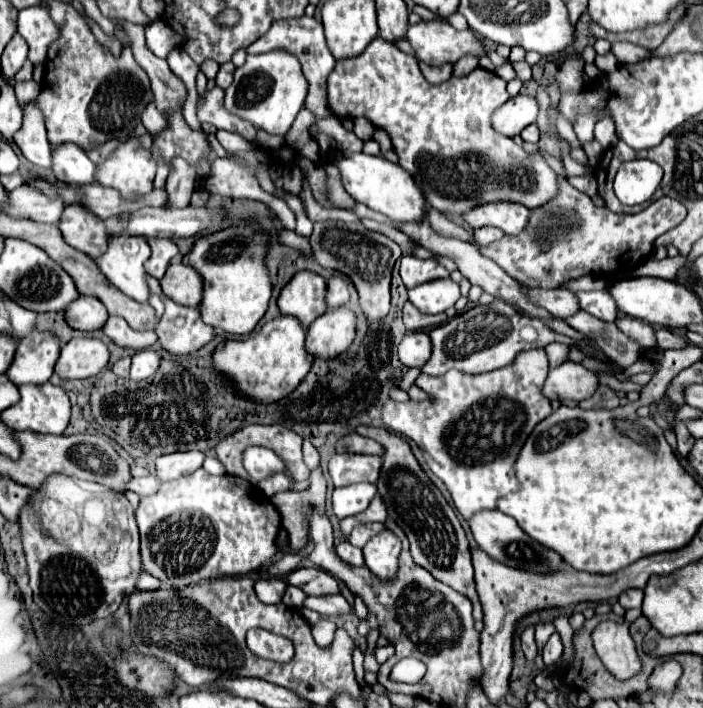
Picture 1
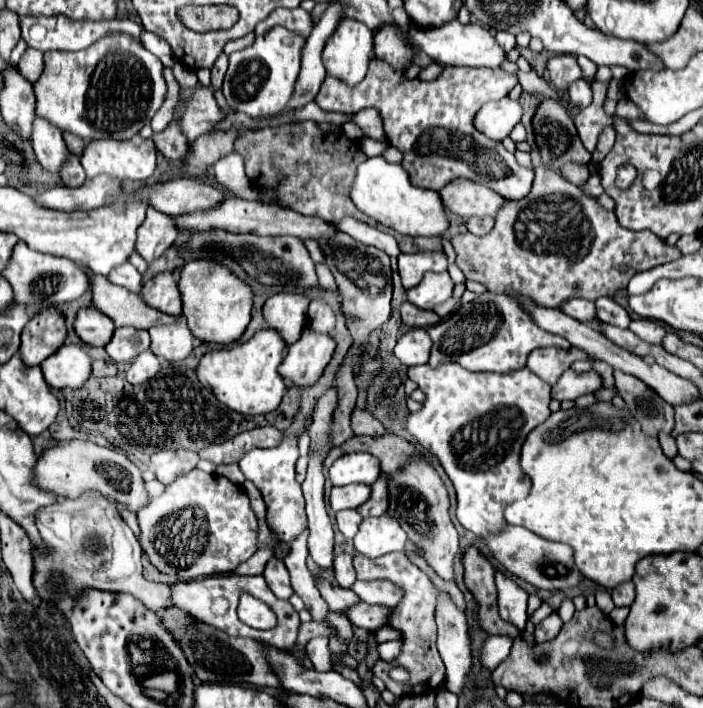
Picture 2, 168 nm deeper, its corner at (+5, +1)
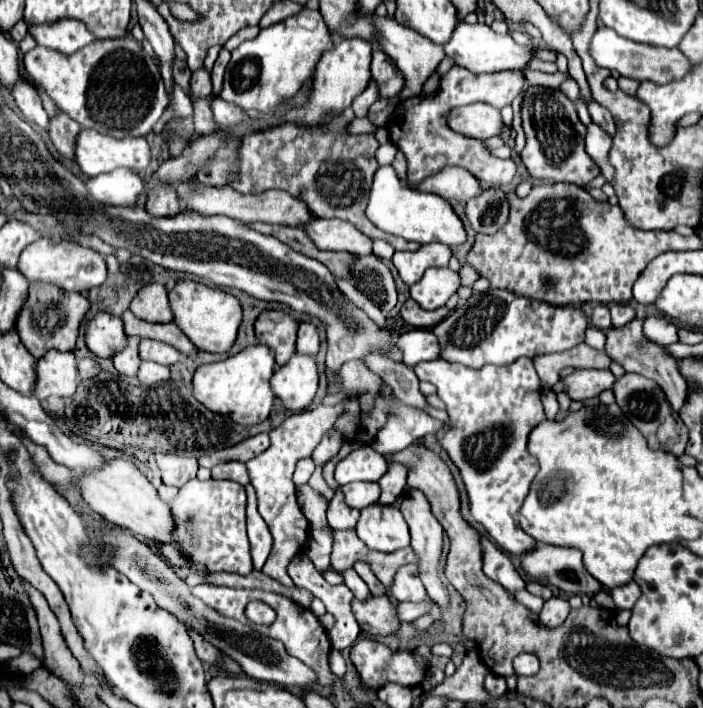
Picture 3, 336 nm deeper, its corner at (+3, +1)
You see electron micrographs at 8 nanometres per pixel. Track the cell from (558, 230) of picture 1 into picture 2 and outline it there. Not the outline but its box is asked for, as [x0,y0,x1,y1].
[450,164,682,308]

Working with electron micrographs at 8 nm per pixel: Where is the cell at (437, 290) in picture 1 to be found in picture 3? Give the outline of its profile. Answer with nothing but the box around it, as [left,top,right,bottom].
[410,268,460,310]

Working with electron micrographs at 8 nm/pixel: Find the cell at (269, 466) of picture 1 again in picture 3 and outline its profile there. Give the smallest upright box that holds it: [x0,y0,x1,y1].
[246,402,342,588]

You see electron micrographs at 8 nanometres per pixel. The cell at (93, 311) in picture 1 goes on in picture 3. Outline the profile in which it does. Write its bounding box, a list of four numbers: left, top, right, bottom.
[86,312,126,358]

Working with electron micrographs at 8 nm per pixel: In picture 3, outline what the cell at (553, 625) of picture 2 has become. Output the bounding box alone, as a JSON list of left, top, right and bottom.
[540,596,570,628]

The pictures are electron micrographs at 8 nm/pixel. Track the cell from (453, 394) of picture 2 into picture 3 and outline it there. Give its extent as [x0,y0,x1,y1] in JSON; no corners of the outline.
[414,358,546,556]

